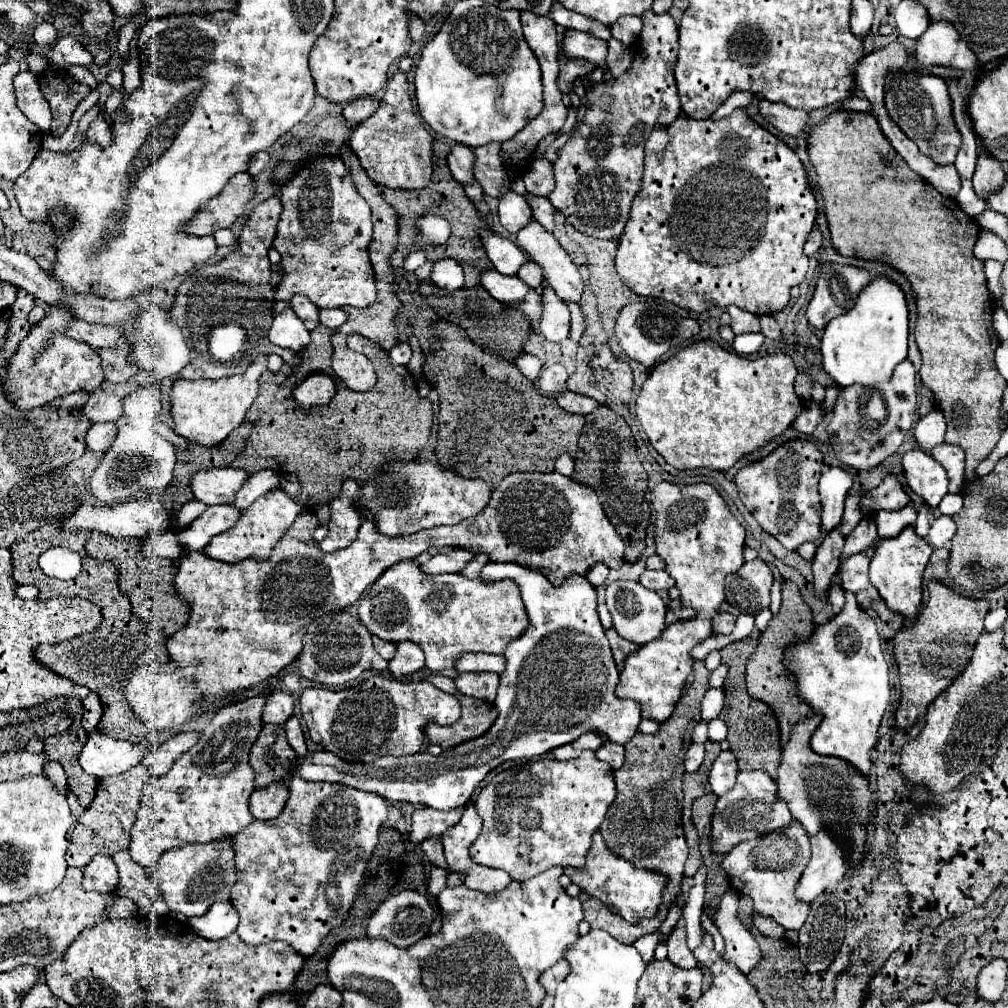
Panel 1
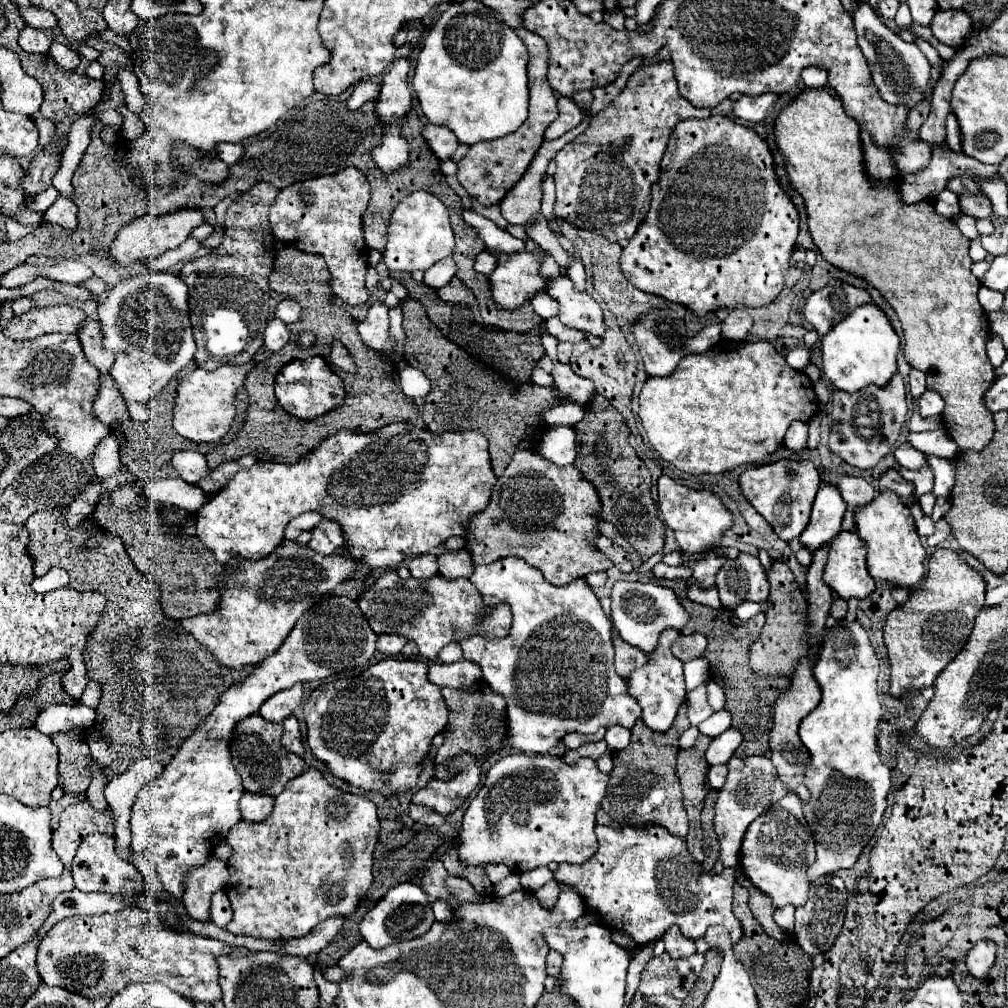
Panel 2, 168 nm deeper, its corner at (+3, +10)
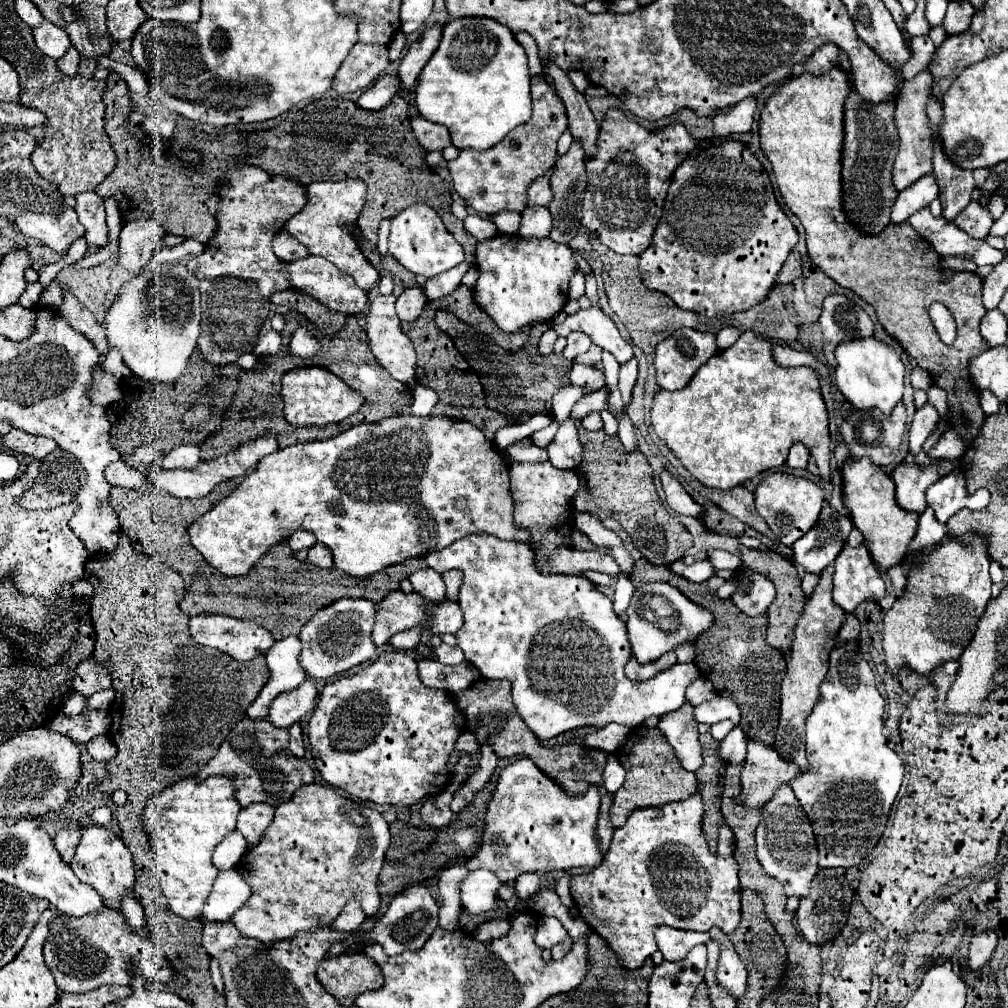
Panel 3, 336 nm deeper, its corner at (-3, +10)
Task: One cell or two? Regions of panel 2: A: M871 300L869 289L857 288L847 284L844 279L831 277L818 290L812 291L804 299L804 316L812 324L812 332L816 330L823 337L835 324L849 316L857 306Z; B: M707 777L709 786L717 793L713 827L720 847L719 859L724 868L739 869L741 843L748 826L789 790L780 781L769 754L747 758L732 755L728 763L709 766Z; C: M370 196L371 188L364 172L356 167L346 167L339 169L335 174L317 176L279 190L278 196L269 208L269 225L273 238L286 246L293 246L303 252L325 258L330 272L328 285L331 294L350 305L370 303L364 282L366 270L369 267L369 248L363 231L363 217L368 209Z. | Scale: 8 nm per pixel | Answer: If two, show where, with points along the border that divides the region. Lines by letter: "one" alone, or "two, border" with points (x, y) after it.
A: one
B: two, border (727, 763), (724, 783), (715, 791)
C: one

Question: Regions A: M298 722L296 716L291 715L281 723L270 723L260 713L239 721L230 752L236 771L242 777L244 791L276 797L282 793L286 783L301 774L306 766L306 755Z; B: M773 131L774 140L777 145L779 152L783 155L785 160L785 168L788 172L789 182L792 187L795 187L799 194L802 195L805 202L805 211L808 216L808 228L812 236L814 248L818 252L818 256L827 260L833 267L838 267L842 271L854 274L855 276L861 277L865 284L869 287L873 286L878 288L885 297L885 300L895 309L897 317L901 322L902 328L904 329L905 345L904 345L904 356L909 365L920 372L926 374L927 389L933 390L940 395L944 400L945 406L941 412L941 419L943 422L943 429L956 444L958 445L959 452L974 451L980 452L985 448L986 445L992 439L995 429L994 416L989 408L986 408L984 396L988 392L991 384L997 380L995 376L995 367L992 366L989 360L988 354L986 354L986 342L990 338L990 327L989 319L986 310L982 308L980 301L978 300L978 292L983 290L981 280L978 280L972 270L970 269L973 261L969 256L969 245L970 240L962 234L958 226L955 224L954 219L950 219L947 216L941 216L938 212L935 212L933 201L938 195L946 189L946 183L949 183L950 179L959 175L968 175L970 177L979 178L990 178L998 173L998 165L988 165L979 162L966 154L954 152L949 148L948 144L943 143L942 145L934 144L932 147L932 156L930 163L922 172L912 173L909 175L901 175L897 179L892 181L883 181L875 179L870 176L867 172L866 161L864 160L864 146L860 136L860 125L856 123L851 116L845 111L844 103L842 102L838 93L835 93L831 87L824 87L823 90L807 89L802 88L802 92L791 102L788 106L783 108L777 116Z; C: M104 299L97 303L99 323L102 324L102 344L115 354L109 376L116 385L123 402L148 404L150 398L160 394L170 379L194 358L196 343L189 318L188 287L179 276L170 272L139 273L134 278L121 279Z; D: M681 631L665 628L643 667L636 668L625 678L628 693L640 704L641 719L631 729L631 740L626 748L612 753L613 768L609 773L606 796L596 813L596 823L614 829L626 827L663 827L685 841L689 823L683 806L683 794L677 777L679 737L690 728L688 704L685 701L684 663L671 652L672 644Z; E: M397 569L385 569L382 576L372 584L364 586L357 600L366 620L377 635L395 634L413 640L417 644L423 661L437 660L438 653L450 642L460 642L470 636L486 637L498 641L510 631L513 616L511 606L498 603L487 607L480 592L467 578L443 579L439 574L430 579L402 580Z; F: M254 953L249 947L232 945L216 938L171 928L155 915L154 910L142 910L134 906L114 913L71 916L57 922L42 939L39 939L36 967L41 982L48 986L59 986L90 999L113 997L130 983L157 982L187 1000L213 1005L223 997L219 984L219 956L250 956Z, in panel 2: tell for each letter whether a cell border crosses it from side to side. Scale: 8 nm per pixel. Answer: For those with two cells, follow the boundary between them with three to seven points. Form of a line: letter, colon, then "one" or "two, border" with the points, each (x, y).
A: two, border (281, 722), (281, 745), (303, 757)
B: two, border (898, 178), (900, 195), (907, 203), (914, 203), (920, 199), (927, 198), (932, 201)
C: one
D: two, border (684, 701), (677, 709), (673, 721), (664, 731), (654, 730), (644, 723), (642, 719)
E: one
F: one

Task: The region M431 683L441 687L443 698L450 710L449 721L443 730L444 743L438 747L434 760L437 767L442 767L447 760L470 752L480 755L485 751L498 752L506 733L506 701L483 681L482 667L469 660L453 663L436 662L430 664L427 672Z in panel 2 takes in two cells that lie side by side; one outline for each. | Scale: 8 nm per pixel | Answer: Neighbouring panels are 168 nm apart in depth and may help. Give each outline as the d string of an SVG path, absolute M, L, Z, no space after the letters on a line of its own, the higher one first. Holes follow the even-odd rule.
M469 660L430 664L427 672L431 683L439 687L468 690L483 679L482 667Z
M478 681L468 690L441 687L443 698L450 710L449 721L443 730L444 743L438 747L438 753L434 760L437 767L442 767L447 760L470 752L480 755L485 751L498 752L506 733L506 701L504 697L494 692L486 681Z

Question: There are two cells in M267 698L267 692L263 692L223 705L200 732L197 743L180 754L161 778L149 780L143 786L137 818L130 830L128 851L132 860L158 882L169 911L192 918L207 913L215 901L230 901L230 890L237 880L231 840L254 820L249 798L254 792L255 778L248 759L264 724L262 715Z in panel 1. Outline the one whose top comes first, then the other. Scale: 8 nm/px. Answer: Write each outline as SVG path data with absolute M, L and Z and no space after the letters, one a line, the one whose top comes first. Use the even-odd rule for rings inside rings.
M267 692L257 694L246 700L233 700L223 705L211 716L207 726L200 732L200 738L194 746L180 754L177 760L161 778L149 780L143 786L137 818L130 830L130 852L132 860L150 874L157 873L161 855L176 847L224 841L226 837L245 829L253 822L249 809L249 798L254 792L254 773L248 762L249 752L259 736L263 726L262 715L267 702Z
M226 837L224 841L180 846L161 855L157 873L151 875L158 882L169 911L192 918L207 913L215 901L230 901L230 890L237 880L231 840Z

